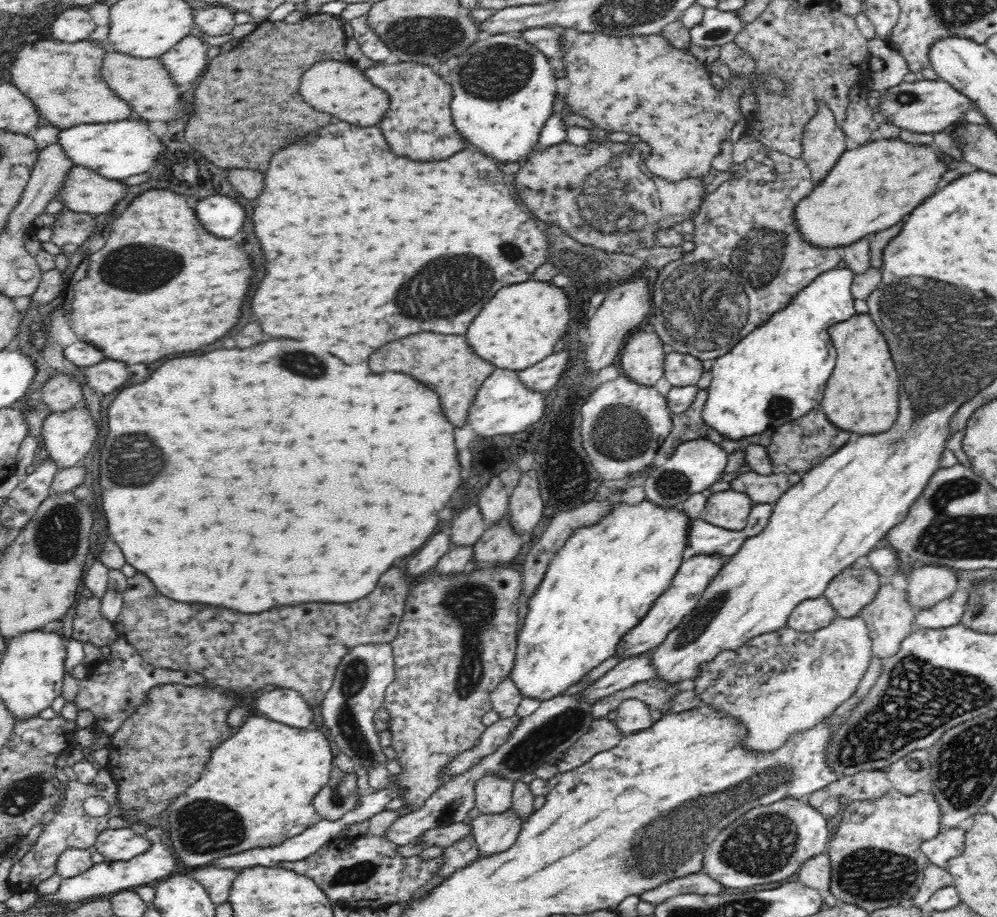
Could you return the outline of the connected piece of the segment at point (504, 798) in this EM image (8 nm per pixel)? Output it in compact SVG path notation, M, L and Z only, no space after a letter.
M486 775L475 788L475 806L482 815L499 815L510 811L513 782Z

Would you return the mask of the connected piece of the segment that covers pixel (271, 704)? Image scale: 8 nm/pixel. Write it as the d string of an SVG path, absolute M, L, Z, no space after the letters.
M277 687L256 700L256 708L270 720L292 728L313 727L314 713L297 690Z

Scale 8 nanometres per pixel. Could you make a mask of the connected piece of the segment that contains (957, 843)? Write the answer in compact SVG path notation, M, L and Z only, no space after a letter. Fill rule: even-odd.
M959 827L942 830L930 840L921 844L921 849L929 863L940 868L947 868L947 862L960 856L965 847L965 830Z

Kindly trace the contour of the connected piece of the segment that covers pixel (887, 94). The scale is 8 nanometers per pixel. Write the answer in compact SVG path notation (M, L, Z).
M941 78L924 79L911 83L901 82L899 85L890 87L881 95L880 108L882 110L880 114L875 115L878 121L886 117L888 120L892 120L898 128L905 128L912 132L923 132L924 134L944 131L951 126L965 122L964 116L967 111L978 108L972 99L968 99L968 96Z

